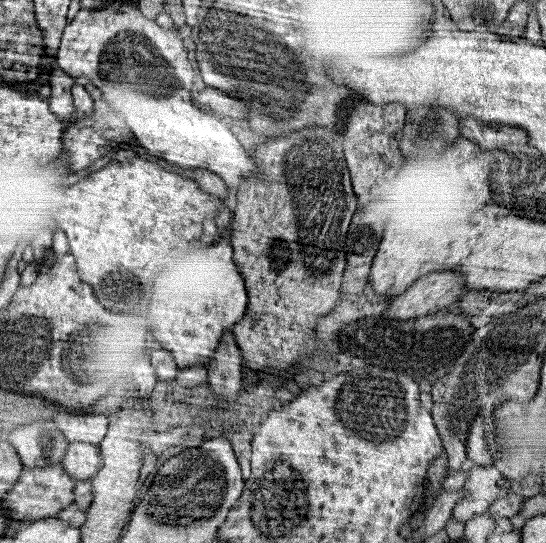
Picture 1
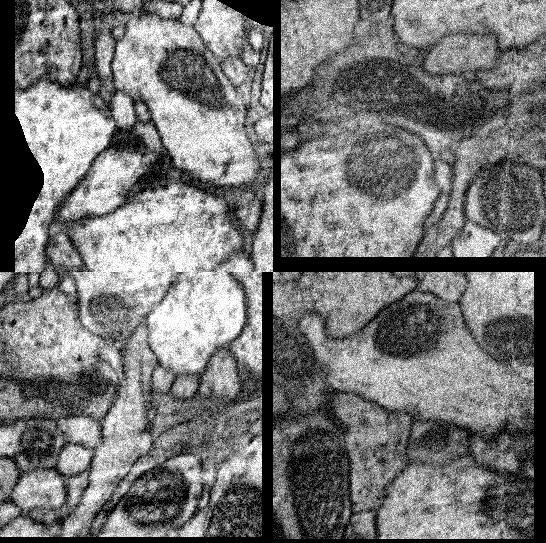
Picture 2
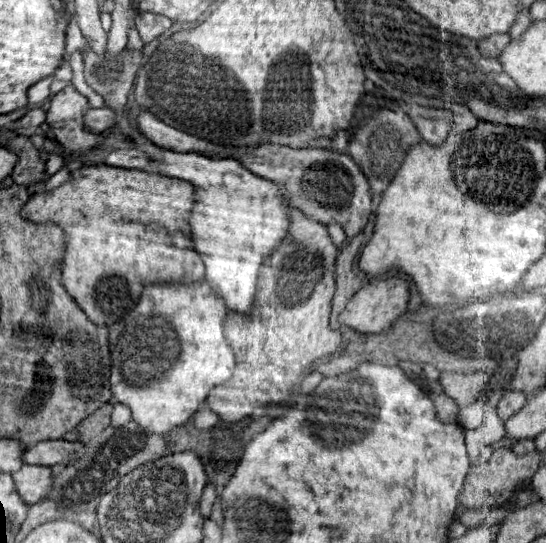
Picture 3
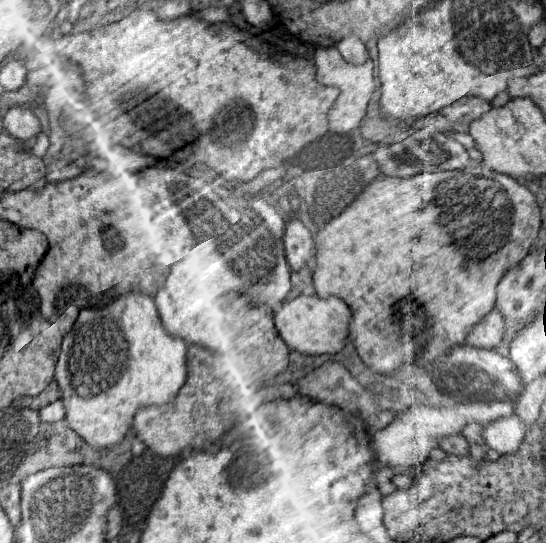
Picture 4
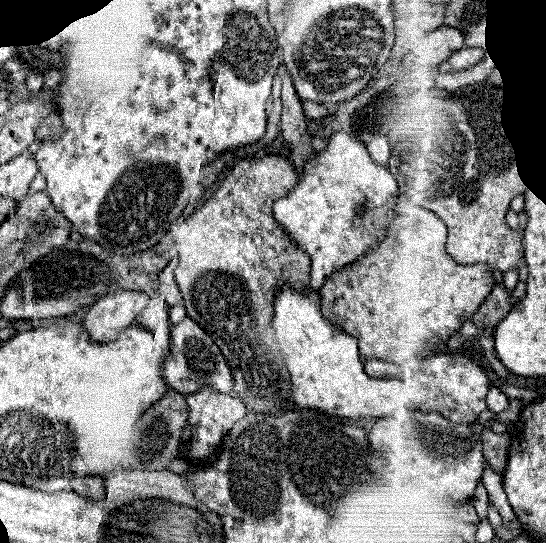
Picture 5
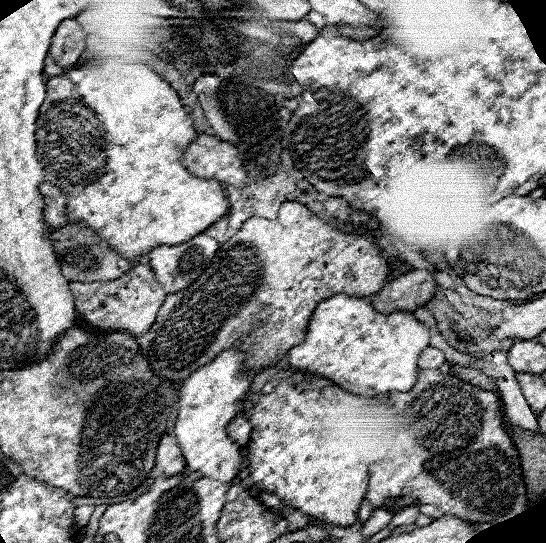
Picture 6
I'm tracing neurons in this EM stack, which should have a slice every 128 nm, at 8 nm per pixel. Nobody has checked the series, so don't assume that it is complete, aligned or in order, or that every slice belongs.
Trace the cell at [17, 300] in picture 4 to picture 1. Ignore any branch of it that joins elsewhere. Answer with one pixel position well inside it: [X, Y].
[57, 341]

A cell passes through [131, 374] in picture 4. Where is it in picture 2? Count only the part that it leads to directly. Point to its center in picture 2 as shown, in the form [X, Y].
[206, 309]

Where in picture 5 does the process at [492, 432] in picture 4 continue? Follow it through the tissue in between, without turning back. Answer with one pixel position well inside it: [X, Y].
[11, 178]

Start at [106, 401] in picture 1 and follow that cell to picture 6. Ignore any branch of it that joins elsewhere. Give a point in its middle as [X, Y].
[476, 376]

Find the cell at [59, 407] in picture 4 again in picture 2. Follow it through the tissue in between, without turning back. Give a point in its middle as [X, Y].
[163, 381]

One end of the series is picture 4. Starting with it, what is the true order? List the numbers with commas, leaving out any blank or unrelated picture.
4, 3, 5, 6, 1, 2

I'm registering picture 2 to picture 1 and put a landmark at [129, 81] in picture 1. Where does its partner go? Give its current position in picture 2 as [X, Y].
[179, 102]

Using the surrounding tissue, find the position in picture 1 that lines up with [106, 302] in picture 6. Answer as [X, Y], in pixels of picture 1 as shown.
[380, 137]

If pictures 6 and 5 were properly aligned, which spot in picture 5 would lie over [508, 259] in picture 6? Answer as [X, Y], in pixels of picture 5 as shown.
[338, 50]

